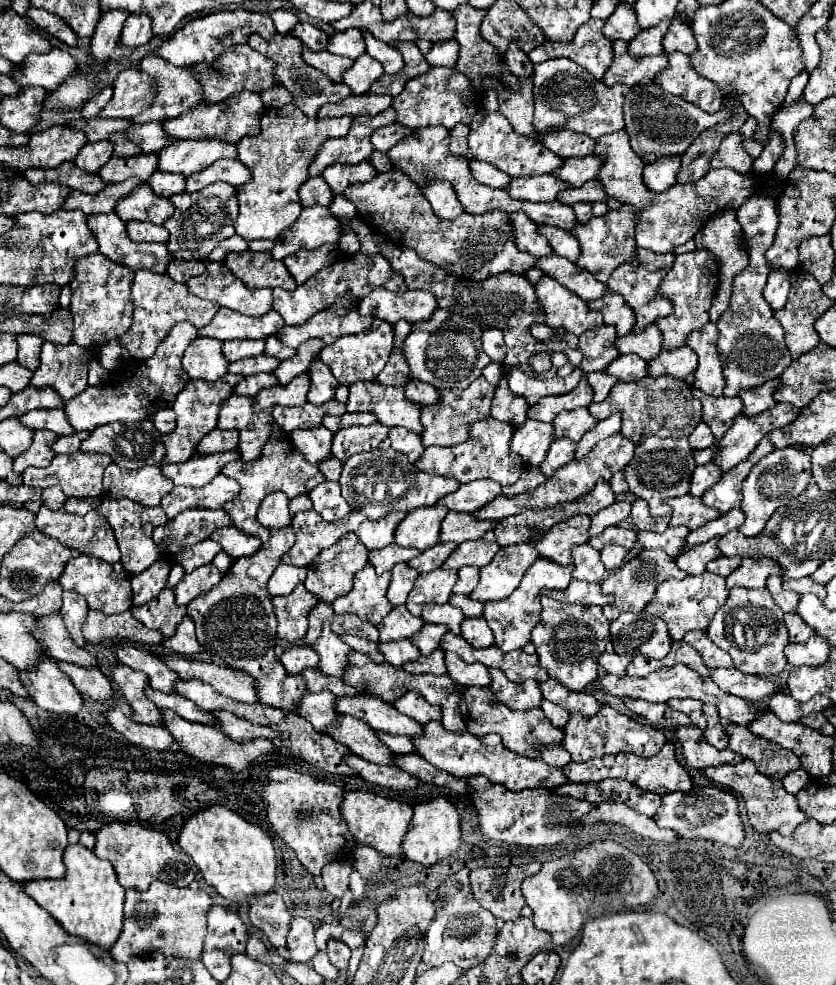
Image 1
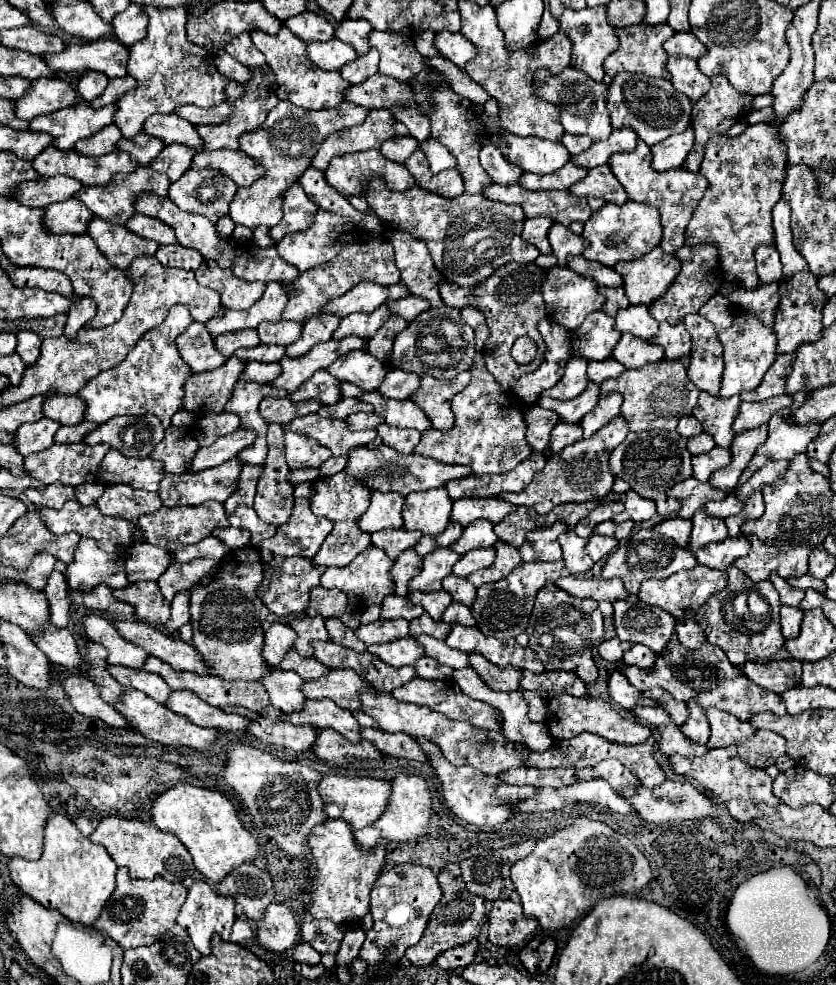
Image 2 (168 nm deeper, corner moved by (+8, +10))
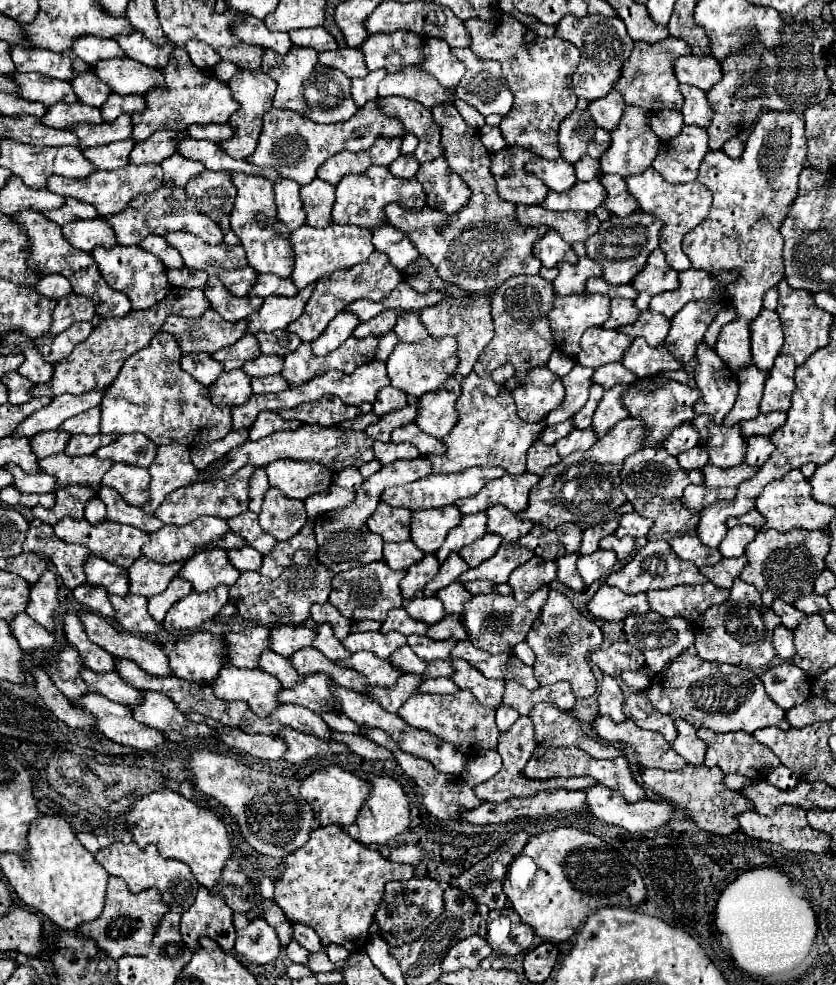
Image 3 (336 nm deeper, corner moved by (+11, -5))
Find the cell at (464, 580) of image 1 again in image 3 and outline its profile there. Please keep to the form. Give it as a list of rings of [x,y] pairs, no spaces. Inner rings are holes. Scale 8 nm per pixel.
[[[509,542],[509,544],[501,544],[501,548],[495,552],[495,556],[491,556],[489,560],[481,562],[477,568],[467,570],[465,574],[461,574],[457,580],[461,584],[469,582],[469,580],[489,580],[495,584],[507,582],[509,574],[525,564],[533,554],[527,552],[527,548],[521,548],[517,542]]]

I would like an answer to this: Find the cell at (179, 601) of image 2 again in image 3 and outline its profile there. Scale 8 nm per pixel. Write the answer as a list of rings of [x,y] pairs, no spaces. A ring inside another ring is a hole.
[[[219,584],[211,592],[195,592],[173,604],[173,608],[167,612],[163,620],[163,628],[171,634],[175,630],[191,630],[199,628],[203,622],[213,618],[221,612],[221,608],[229,600],[229,588],[225,584]]]

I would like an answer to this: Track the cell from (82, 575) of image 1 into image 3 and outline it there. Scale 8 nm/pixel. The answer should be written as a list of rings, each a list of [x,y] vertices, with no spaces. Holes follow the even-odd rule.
[[[91,554],[89,560],[85,562],[85,576],[87,576],[87,584],[103,586],[109,594],[127,596],[127,592],[129,592],[127,570],[117,568],[95,554]]]

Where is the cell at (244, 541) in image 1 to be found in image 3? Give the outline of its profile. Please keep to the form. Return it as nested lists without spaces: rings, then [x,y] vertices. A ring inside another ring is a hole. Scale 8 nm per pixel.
[[[243,546],[243,548],[233,548],[227,550],[227,556],[231,560],[231,564],[239,570],[239,572],[249,572],[249,570],[259,570],[261,568],[261,554],[251,548],[251,546]]]

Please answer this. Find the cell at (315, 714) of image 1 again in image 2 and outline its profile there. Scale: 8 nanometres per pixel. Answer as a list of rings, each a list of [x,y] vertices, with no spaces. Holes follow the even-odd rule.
[[[270,667],[270,669],[272,673],[260,679],[260,683],[266,687],[270,695],[270,705],[282,713],[300,711],[306,701],[306,697],[302,695],[304,679],[294,671],[284,671],[278,667]]]

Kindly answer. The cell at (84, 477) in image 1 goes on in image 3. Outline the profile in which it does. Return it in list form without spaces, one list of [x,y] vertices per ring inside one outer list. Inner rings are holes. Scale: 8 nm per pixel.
[[[53,454],[39,462],[39,470],[57,478],[57,488],[65,486],[99,486],[103,474],[113,466],[111,460],[97,456],[67,456]]]

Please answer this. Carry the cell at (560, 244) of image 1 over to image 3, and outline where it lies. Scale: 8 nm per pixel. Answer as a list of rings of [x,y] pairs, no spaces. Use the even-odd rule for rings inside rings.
[[[581,256],[577,260],[577,264],[559,264],[557,266],[559,276],[553,280],[555,292],[561,296],[567,294],[583,294],[585,292],[585,280],[591,276],[599,276],[601,274],[601,264],[597,264],[595,260]]]

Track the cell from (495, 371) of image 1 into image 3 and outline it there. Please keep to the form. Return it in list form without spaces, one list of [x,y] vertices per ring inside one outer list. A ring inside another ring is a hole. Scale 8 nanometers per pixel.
[[[475,372],[461,380],[461,398],[457,400],[459,420],[455,428],[445,436],[443,444],[447,452],[443,456],[425,456],[433,464],[433,474],[463,472],[471,466],[497,466],[507,474],[525,472],[525,456],[531,444],[539,438],[543,422],[529,424],[517,416],[513,396],[501,384],[491,378],[479,378]]]

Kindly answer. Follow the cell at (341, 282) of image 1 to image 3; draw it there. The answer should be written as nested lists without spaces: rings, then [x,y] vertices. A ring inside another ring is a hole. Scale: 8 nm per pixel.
[[[373,252],[371,258],[367,262],[355,264],[353,268],[347,270],[335,270],[333,274],[325,274],[321,280],[317,280],[315,290],[309,298],[309,302],[305,304],[303,314],[289,324],[289,332],[297,334],[303,342],[311,342],[315,338],[319,338],[323,334],[323,330],[327,328],[327,324],[351,302],[359,300],[359,298],[367,298],[373,302],[379,302],[383,298],[387,298],[391,294],[391,290],[401,282],[401,272],[397,268],[393,268],[393,264],[389,262],[389,258],[383,252]]]

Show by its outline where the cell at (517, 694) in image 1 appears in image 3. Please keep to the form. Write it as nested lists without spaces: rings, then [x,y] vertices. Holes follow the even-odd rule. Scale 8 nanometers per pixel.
[[[453,660],[451,662],[455,668],[453,682],[459,688],[469,690],[481,704],[487,708],[499,708],[505,692],[505,682],[503,680],[489,680],[481,672],[477,672],[469,662],[465,660]]]

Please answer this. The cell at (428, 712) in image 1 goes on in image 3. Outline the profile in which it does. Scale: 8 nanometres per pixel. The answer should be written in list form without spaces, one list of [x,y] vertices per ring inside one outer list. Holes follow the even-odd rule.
[[[459,690],[453,696],[449,696],[449,694],[415,694],[399,708],[397,714],[407,724],[433,732],[433,734],[441,736],[445,742],[453,742],[453,744],[465,748],[467,754],[475,754],[479,750],[497,750],[499,730],[495,724],[495,710],[481,706],[469,690]]]

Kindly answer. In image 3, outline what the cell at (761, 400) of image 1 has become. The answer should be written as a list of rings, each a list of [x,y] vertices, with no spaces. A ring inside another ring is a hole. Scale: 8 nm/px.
[[[777,356],[769,378],[765,382],[765,394],[761,400],[761,414],[787,412],[791,406],[791,394],[795,390],[795,362],[791,356]]]

